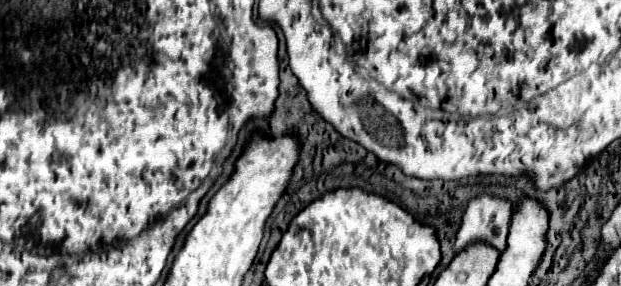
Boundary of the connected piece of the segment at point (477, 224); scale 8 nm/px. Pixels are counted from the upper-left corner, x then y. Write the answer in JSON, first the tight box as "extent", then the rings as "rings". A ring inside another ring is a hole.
{"extent":[455,195,511,253],"rings":[[[481,195],[469,201],[467,211],[463,213],[461,227],[457,231],[455,253],[463,251],[463,247],[483,241],[497,251],[507,247],[507,233],[511,221],[511,205],[503,199]]]}

